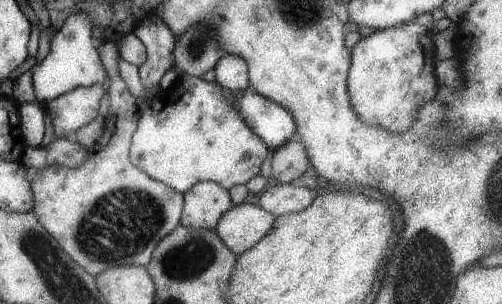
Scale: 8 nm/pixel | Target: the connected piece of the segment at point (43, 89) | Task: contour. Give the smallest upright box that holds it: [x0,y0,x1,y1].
[31,16,106,106]

